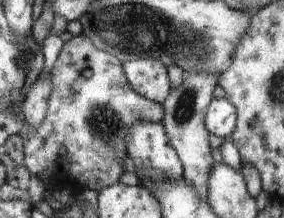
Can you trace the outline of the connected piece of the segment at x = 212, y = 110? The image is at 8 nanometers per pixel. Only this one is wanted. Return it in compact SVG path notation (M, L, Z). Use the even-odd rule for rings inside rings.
M213 98L207 106L204 117L205 127L210 134L217 137L227 137L236 129L237 114L235 105L229 103L227 98Z

